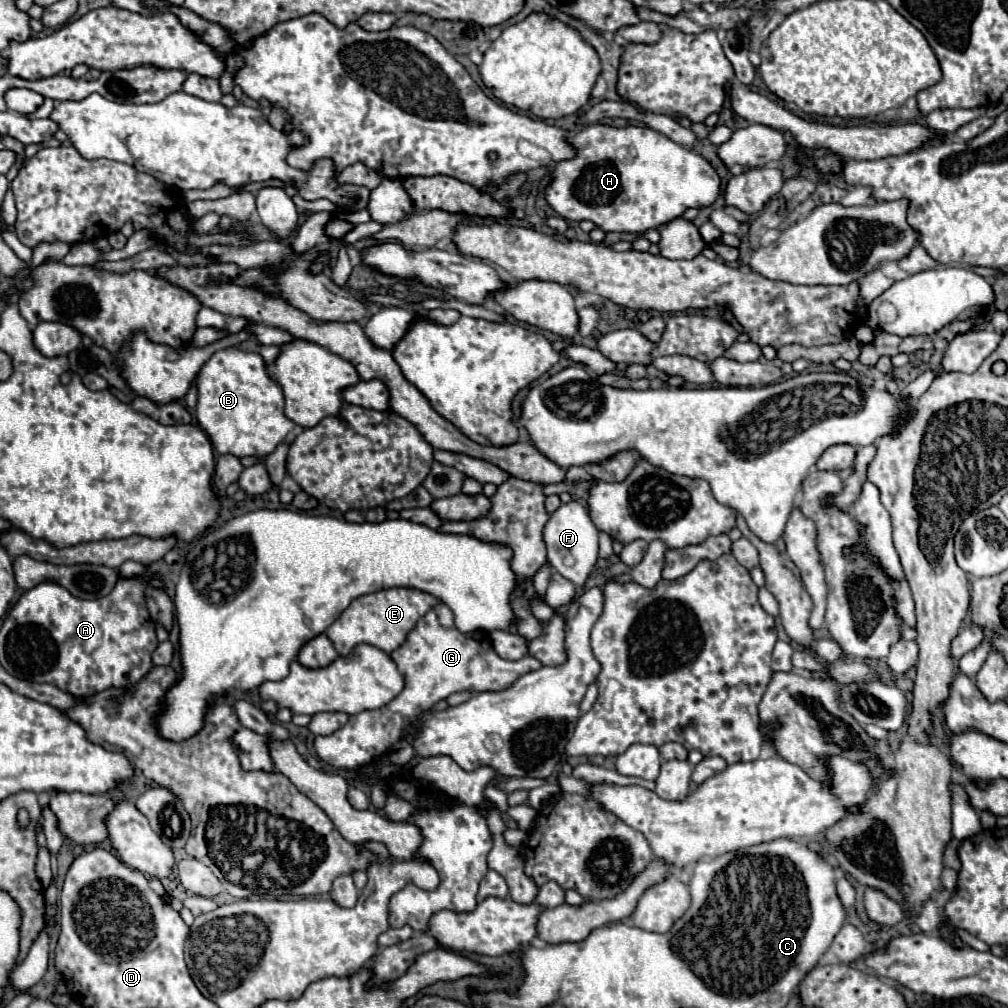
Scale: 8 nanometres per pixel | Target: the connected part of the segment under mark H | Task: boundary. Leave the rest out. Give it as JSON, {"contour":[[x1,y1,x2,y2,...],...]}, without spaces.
{"contour":[[589,125,573,133,567,141,575,145,575,157,555,163,551,183,545,189,545,201,551,209,567,221,589,219,603,231,619,233,641,233,655,229,675,217,681,217,689,207,709,207,717,201,721,189,721,177,717,171,695,151,671,141,663,133,651,127,611,127,611,125]]}

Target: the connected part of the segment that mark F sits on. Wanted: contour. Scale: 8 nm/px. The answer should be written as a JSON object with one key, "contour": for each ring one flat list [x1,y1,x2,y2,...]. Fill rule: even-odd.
{"contour":[[577,501,561,505,547,521,543,537,547,543,547,559,551,567,557,569,569,581,573,581,577,587,583,587,587,575,591,573,597,561,597,551,599,551,599,531,591,523,587,509]]}

